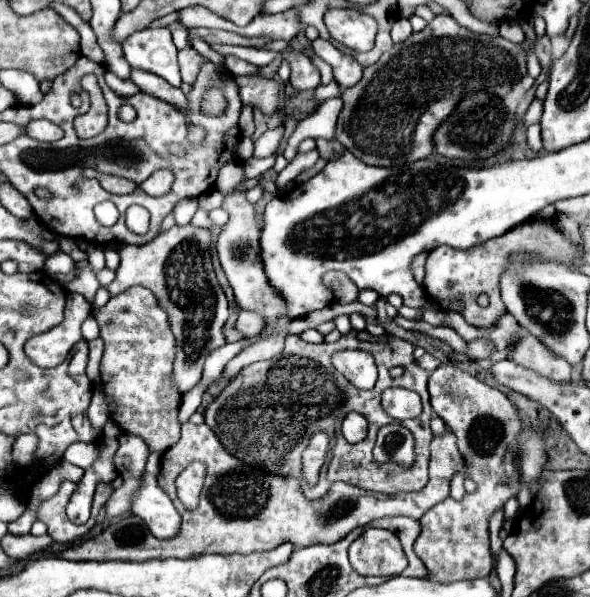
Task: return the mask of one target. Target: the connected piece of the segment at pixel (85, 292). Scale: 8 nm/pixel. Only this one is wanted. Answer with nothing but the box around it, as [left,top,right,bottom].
[66,264,100,304]

